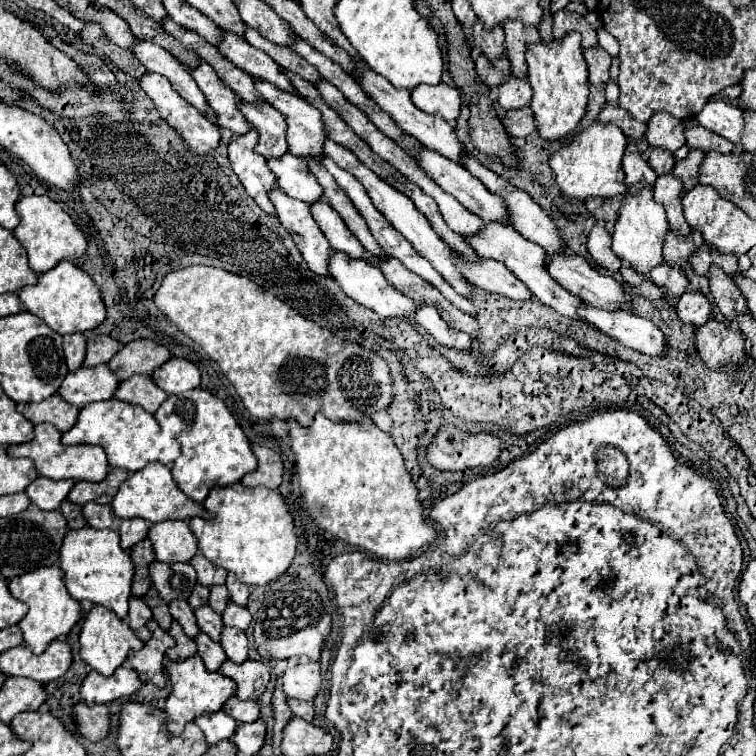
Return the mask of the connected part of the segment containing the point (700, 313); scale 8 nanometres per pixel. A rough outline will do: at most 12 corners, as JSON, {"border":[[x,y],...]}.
{"border":[[687,290],[677,304],[681,322],[709,320],[711,304],[699,290]]}

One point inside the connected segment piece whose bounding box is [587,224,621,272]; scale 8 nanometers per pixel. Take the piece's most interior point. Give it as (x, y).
(599, 243)

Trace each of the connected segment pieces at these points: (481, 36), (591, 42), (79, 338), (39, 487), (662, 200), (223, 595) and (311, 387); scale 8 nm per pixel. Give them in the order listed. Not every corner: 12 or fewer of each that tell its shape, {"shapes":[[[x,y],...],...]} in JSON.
{"shapes":[[[477,18],[473,26],[475,46],[495,60],[505,54],[501,26],[487,30]],[[577,12],[553,14],[553,36],[577,30],[583,48],[597,44],[591,24]],[[63,336],[63,350],[69,372],[83,366],[85,336]],[[39,476],[25,492],[41,510],[57,510],[75,480]],[[657,176],[655,200],[667,210],[669,226],[681,234],[691,228],[681,208],[681,180]],[[213,586],[209,606],[223,612],[229,604],[229,592],[225,586]],[[165,276],[159,310],[263,420],[361,422],[389,364],[249,278]]]}

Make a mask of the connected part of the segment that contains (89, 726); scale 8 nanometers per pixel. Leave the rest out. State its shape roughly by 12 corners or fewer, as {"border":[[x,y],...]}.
{"border":[[109,706],[75,708],[81,736],[99,742],[109,734]]}

